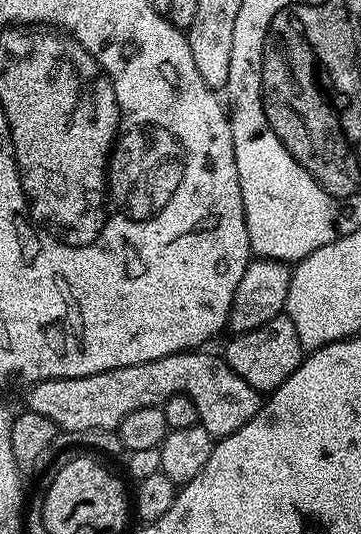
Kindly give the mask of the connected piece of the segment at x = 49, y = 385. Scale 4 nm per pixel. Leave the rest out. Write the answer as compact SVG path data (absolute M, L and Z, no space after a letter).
M208 349L192 351L180 351L176 355L167 355L158 361L146 361L142 365L130 365L110 369L106 373L98 373L90 377L74 377L73 379L51 379L36 383L27 392L27 410L34 413L42 413L42 417L50 417L54 425L61 432L64 431L112 431L115 432L120 426L122 417L134 413L134 409L146 409L163 405L172 395L189 395L198 409L198 423L210 432L213 440L219 441L226 438L230 433L242 429L254 413L258 413L262 402L261 392L246 385L234 369L219 354L211 355Z

